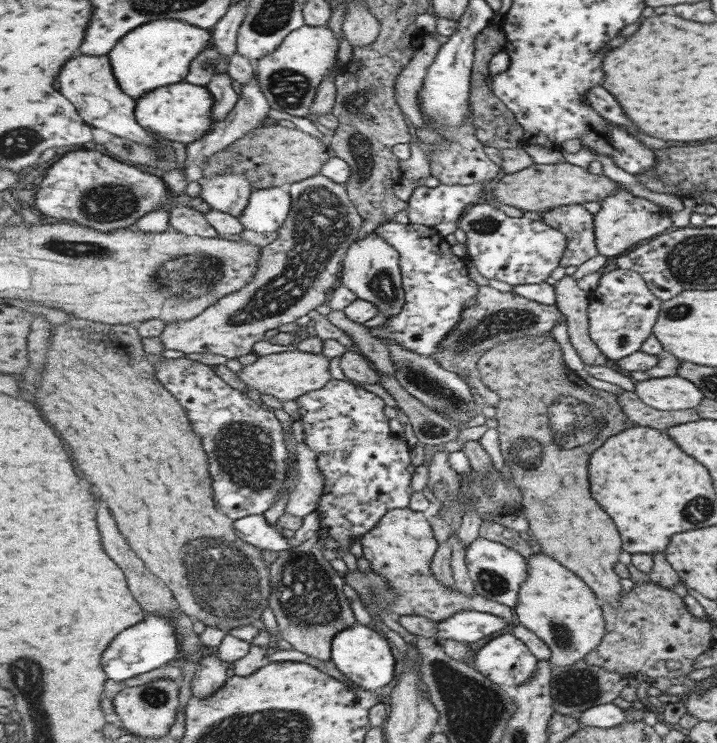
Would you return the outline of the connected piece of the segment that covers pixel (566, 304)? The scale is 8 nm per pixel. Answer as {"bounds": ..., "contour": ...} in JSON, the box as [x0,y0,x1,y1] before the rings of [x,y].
{"bounds":[554,275,613,366],"contour":[[[567,275],[557,281],[554,291],[557,305],[567,317],[569,340],[582,362],[589,366],[613,366],[609,357],[601,352],[590,335],[588,312],[591,306],[591,292],[581,290],[577,279],[572,275]]]}

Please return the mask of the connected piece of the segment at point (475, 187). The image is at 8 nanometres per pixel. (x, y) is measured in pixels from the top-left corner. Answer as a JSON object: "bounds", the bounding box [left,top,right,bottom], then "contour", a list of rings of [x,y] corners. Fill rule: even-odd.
{"bounds":[408,184,487,228],"contour":[[[440,184],[435,188],[417,187],[409,198],[408,218],[411,224],[435,228],[437,224],[457,222],[467,208],[483,202],[487,184]]]}

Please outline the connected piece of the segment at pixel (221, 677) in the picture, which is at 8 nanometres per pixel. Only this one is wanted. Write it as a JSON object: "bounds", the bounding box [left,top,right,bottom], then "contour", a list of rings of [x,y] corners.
{"bounds":[192,655,230,698],"contour":[[[207,655],[192,679],[193,694],[199,698],[209,698],[221,690],[230,680],[227,667],[219,655]]]}

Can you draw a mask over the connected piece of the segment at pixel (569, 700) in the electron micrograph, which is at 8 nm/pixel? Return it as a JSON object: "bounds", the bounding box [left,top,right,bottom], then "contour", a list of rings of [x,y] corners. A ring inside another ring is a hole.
{"bounds":[553,660,629,717],"contour":[[[581,660],[573,666],[555,666],[553,670],[553,708],[557,714],[574,715],[579,717],[581,712],[613,702],[619,698],[625,686],[629,686],[629,677],[624,677],[619,672],[609,672],[605,668],[599,668]]]}

